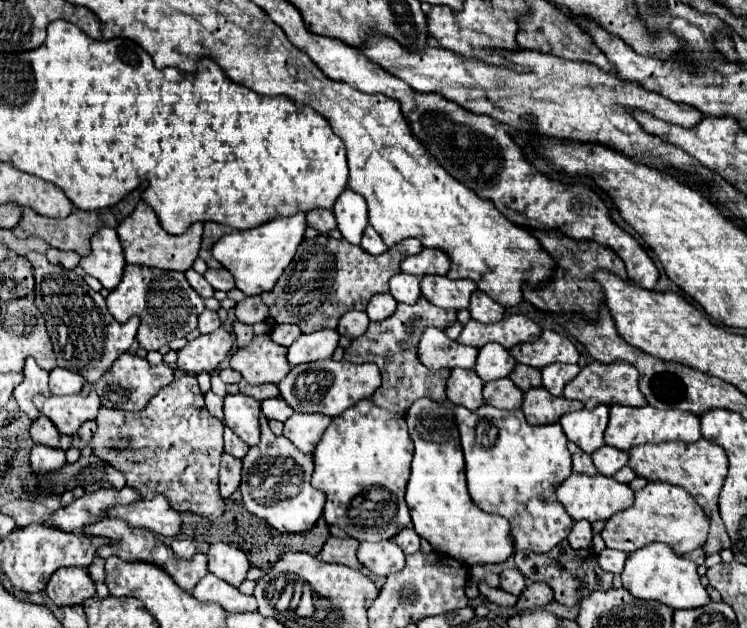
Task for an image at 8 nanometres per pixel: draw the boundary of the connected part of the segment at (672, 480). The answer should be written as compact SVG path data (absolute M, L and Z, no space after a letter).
M702 437L696 443L670 441L670 443L658 443L658 445L636 445L634 449L628 451L628 455L630 455L628 465L636 471L636 475L642 475L648 481L664 481L670 485L678 485L702 505L704 513L710 519L710 535L702 547L706 555L722 549L730 549L730 537L718 515L718 493L728 473L728 457L724 455L722 447L716 447L716 443Z

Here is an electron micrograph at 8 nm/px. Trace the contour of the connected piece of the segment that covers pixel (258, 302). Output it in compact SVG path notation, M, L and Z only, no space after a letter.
M258 295L246 297L244 301L236 303L236 319L246 323L246 325L260 323L266 317L268 317L268 307L262 303L262 299Z

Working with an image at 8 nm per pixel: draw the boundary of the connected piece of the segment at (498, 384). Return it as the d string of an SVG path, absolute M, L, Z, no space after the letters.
M496 379L492 383L484 385L484 403L498 407L498 409L520 409L524 399L524 393L508 379Z

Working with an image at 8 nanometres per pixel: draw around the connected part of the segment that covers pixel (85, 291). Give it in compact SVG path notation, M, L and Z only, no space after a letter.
M28 253L26 259L34 267L36 307L46 319L58 365L82 375L88 383L96 383L112 363L130 349L136 339L140 317L130 317L126 323L118 323L110 315L104 297L84 283L80 271L52 265L44 253Z

